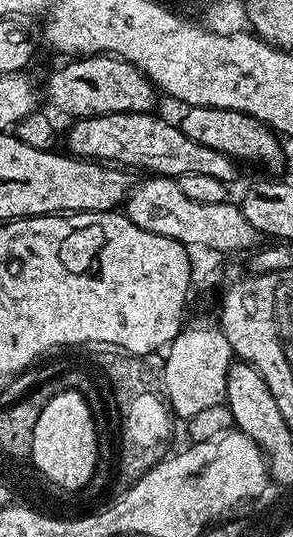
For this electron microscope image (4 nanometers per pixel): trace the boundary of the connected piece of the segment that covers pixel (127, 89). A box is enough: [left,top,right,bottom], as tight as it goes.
[46,55,156,117]

